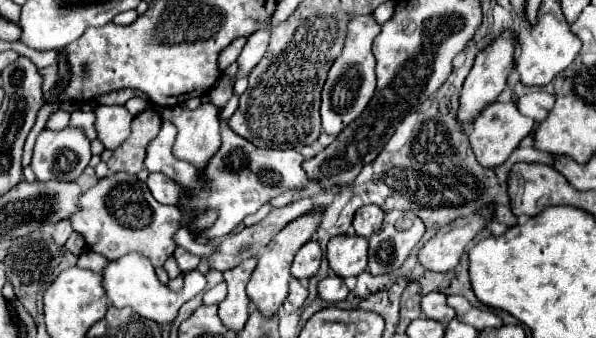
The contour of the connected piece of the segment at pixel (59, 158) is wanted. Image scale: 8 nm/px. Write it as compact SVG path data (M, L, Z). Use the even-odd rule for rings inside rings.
M65 128L59 132L53 130L43 130L35 142L33 150L33 160L31 160L31 170L35 172L37 180L47 182L47 180L59 180L59 182L75 182L85 166L91 160L91 150L89 150L89 140L85 134L77 128Z

